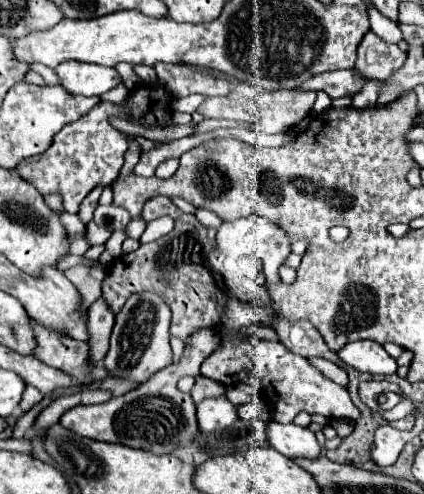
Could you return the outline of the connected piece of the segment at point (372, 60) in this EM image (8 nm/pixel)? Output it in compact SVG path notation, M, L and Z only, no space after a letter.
M368 31L360 43L356 71L370 79L388 79L406 63L406 53L398 45L384 43L378 35Z

